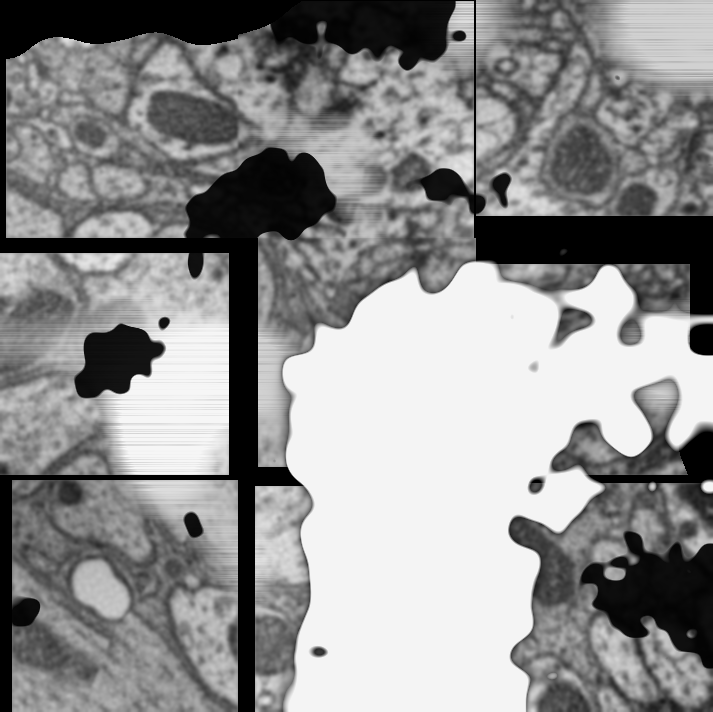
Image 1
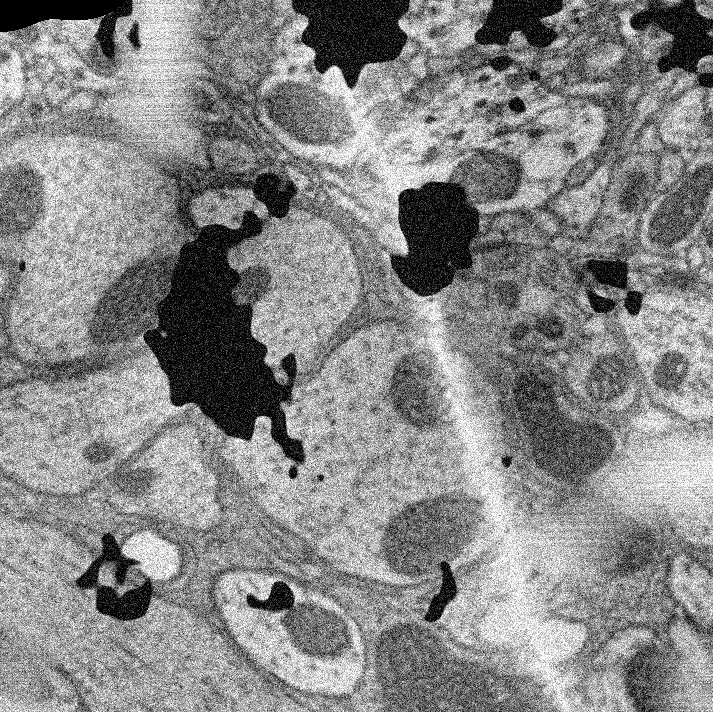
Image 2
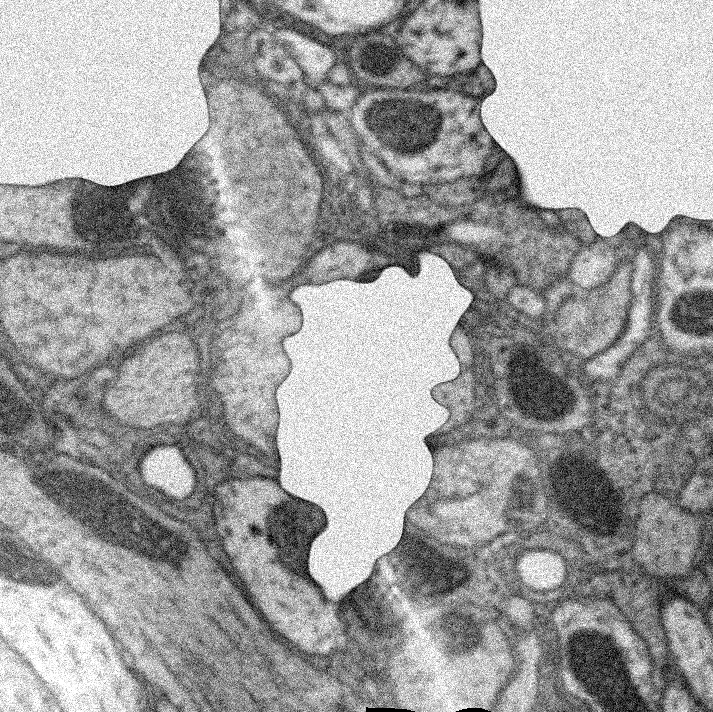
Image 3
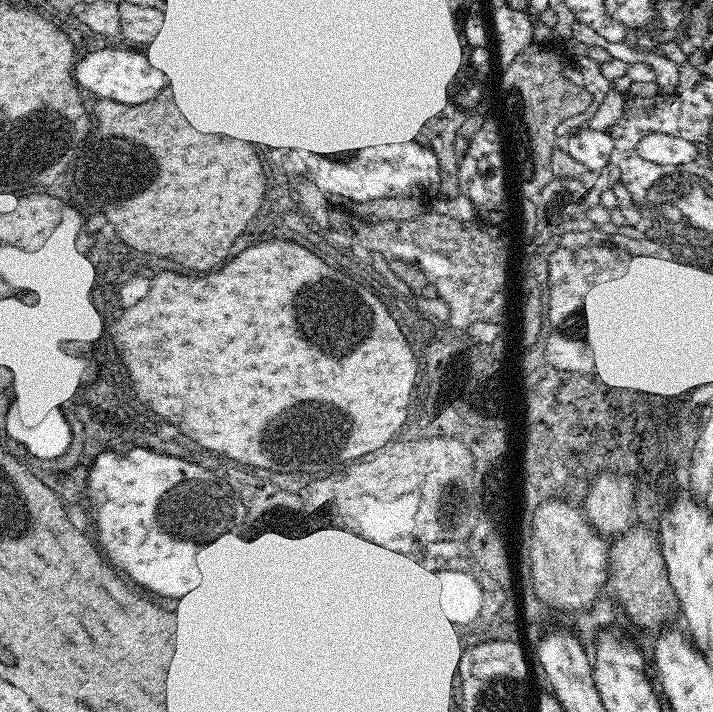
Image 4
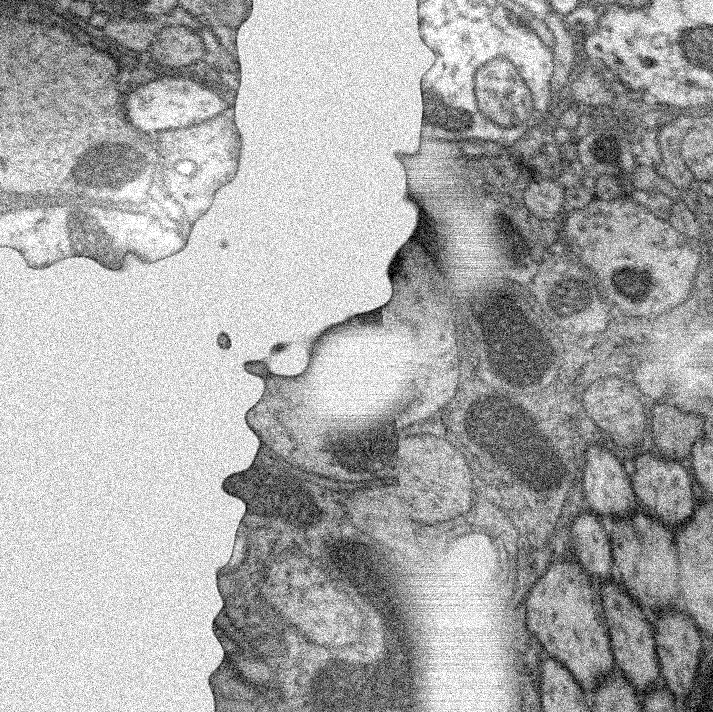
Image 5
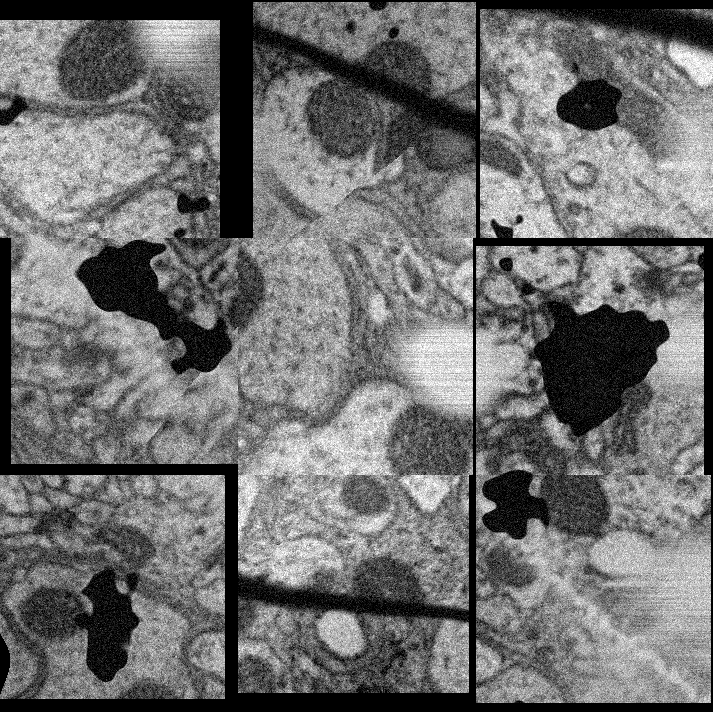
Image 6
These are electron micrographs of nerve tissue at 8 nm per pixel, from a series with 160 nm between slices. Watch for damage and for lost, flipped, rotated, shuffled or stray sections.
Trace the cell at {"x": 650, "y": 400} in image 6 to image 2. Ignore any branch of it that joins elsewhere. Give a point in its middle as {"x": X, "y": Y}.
{"x": 634, "y": 182}

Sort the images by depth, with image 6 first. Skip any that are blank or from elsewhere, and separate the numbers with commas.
6, 3, 4, 1, 2, 5

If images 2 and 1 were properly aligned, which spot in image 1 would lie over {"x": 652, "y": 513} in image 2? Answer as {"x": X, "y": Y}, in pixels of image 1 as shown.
{"x": 570, "y": 536}

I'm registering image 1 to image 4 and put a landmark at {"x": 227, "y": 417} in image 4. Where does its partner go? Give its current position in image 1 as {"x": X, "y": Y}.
{"x": 273, "y": 554}

